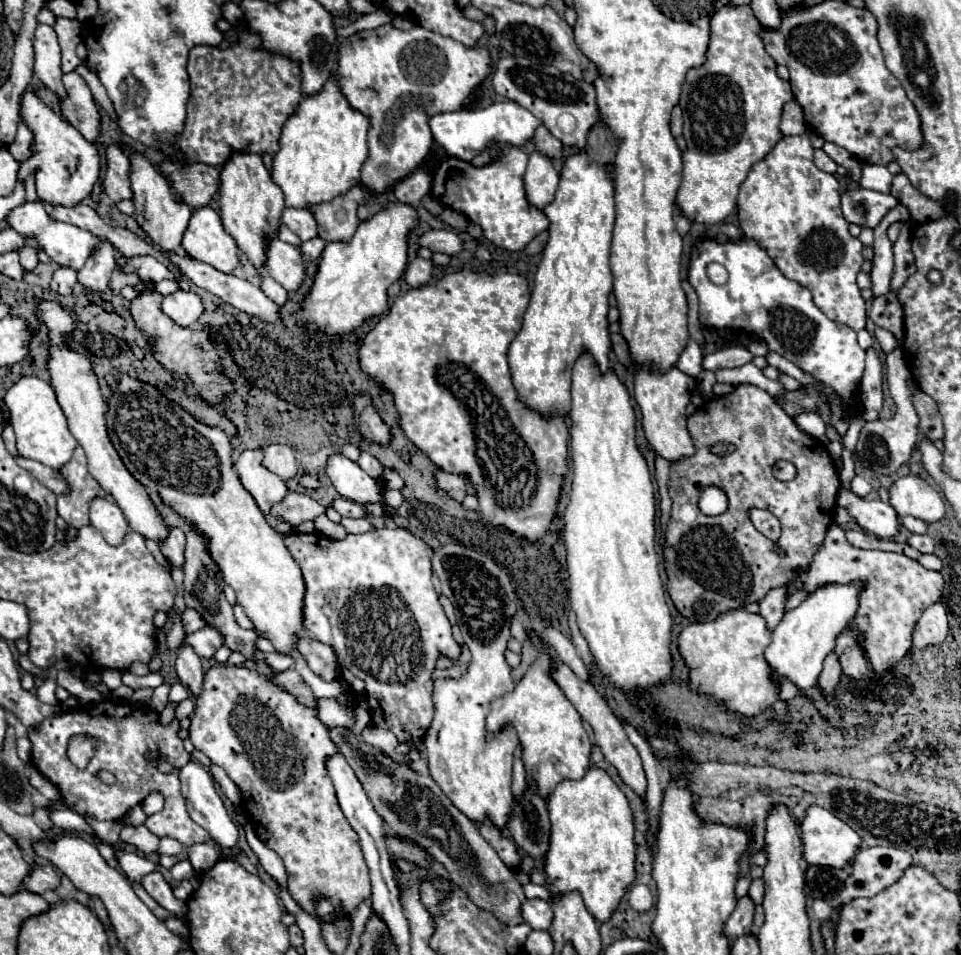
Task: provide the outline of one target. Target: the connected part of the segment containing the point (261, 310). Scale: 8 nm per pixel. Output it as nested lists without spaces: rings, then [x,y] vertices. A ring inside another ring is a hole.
[[[168,253],[168,257],[182,271],[182,275],[188,277],[196,287],[202,287],[202,289],[218,295],[224,303],[228,303],[228,305],[232,305],[232,307],[236,307],[236,309],[240,309],[240,311],[244,311],[248,315],[254,315],[254,317],[258,317],[264,323],[280,323],[282,321],[282,317],[280,317],[280,305],[276,305],[270,297],[264,295],[264,291],[260,287],[252,285],[250,281],[240,279],[240,277],[236,277],[232,273],[222,273],[222,271],[218,271],[218,269],[214,269],[214,267],[202,263],[202,261],[194,261],[190,257],[180,257],[176,253]]]

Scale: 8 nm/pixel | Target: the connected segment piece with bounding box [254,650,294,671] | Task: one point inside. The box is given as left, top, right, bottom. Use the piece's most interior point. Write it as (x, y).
(275, 660)

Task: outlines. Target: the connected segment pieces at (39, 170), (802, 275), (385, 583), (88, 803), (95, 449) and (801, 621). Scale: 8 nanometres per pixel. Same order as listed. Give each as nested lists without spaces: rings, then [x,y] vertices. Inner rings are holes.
[[[26,91],[22,95],[20,109],[26,125],[34,133],[34,155],[20,165],[18,177],[24,179],[30,173],[36,173],[38,199],[50,205],[76,205],[90,195],[94,183],[100,179],[100,153],[98,147],[86,141],[64,117],[48,109],[36,93]]]
[[[808,135],[782,137],[782,141],[750,169],[746,181],[740,185],[738,195],[740,229],[746,237],[758,241],[758,245],[768,253],[768,257],[772,257],[774,265],[788,279],[794,279],[810,289],[814,305],[826,317],[860,331],[866,325],[866,303],[856,283],[856,275],[864,263],[862,243],[848,233],[848,221],[844,221],[840,213],[840,183],[834,175],[828,175],[814,165],[812,153],[814,147],[810,145]]]
[[[402,527],[374,529],[364,535],[328,539],[320,533],[288,533],[284,543],[300,565],[306,581],[304,629],[334,649],[344,669],[366,681],[366,701],[372,711],[372,725],[390,729],[400,743],[420,739],[434,717],[432,671],[440,655],[460,657],[460,647],[452,637],[452,625],[440,605],[440,595],[432,583],[430,547]]]
[[[100,701],[96,705],[80,707],[74,711],[60,713],[56,717],[48,717],[48,721],[42,721],[36,727],[30,727],[28,739],[32,741],[32,763],[36,769],[58,789],[60,799],[54,801],[50,807],[42,807],[34,811],[34,821],[42,829],[52,829],[54,823],[50,821],[52,809],[66,809],[74,811],[82,817],[94,817],[98,821],[120,821],[130,807],[140,805],[150,793],[158,791],[164,797],[164,809],[152,817],[146,819],[146,827],[158,835],[158,837],[172,837],[178,839],[184,847],[192,847],[196,843],[208,843],[210,837],[206,829],[196,825],[184,805],[184,797],[180,793],[180,769],[192,761],[190,753],[184,751],[182,739],[178,737],[180,721],[174,719],[170,725],[158,723],[160,715],[152,709],[132,709],[128,703],[114,703],[112,701]],[[74,735],[88,735],[96,739],[94,755],[84,771],[76,769],[68,755],[68,741]],[[154,751],[156,759],[150,761],[148,753]],[[158,757],[166,757],[172,765],[170,773],[162,773],[158,769]],[[106,769],[116,777],[114,785],[104,785],[96,781],[96,771]]]
[[[40,301],[38,303],[38,311],[40,311],[40,319],[50,329],[48,335],[52,339],[50,359],[48,359],[48,371],[50,371],[50,377],[52,377],[52,387],[56,391],[56,397],[58,397],[58,403],[60,403],[62,411],[68,417],[70,433],[78,439],[78,443],[86,451],[90,475],[100,483],[100,487],[106,493],[110,493],[114,497],[116,505],[126,515],[132,531],[136,531],[144,539],[152,539],[156,543],[168,539],[170,527],[166,527],[166,523],[160,517],[160,511],[156,509],[156,505],[152,503],[146,487],[140,481],[136,481],[132,477],[132,473],[126,469],[126,465],[122,463],[120,455],[116,453],[116,449],[114,449],[114,445],[112,445],[112,441],[108,437],[108,429],[106,429],[106,401],[104,401],[104,397],[100,393],[98,381],[96,381],[96,377],[92,373],[90,361],[84,355],[74,353],[74,351],[70,351],[66,347],[68,335],[72,333],[76,323],[72,321],[70,313],[60,303],[54,303],[54,301]]]
[[[864,581],[852,585],[824,585],[812,593],[792,611],[786,611],[780,625],[774,629],[772,643],[766,647],[764,657],[770,667],[788,677],[798,687],[812,689],[822,671],[824,657],[834,649],[836,637],[848,627],[856,613],[858,597],[864,591]]]

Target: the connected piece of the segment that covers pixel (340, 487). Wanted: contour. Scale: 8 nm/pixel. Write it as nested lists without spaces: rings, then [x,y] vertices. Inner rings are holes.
[[[334,453],[328,457],[326,473],[334,485],[334,489],[350,501],[356,503],[384,503],[382,491],[378,489],[376,481],[358,467],[358,463],[350,461],[348,457]]]

